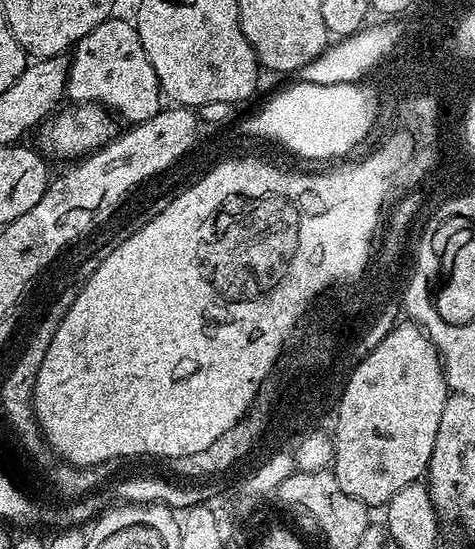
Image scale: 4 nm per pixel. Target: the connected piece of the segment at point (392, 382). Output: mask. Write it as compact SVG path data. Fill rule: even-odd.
M395 324L390 333L354 366L335 406L337 426L331 429L331 471L347 495L370 507L385 507L396 492L426 476L431 451L435 451L435 435L439 435L439 419L443 419L443 407L451 396L441 356L432 341L420 325L404 324Z

